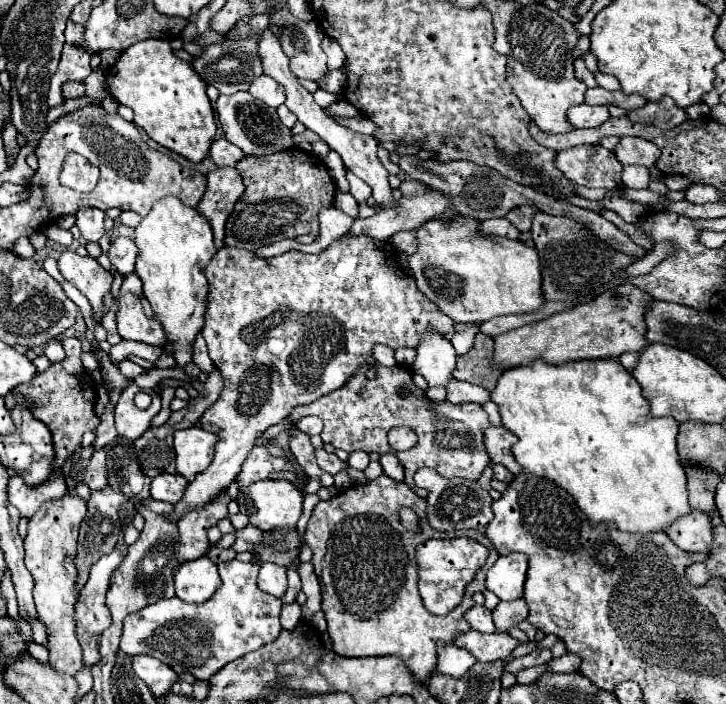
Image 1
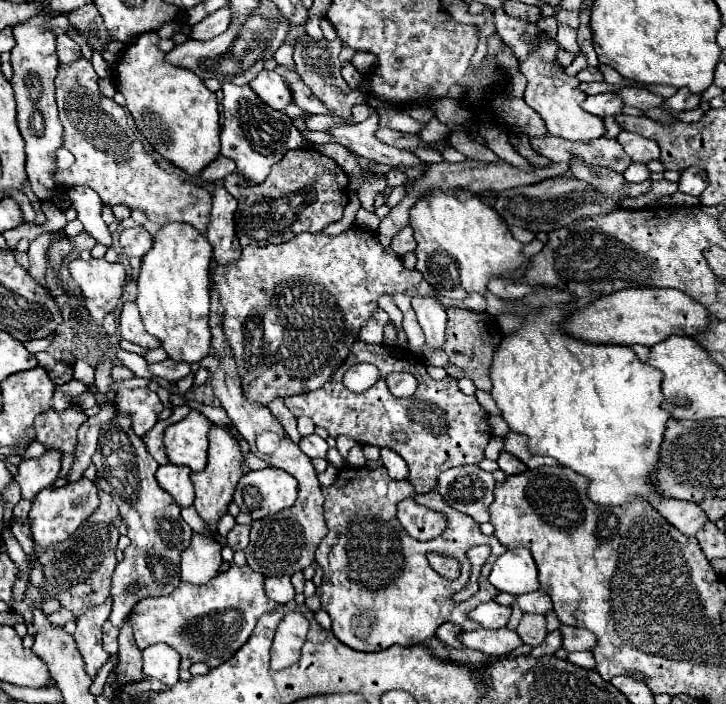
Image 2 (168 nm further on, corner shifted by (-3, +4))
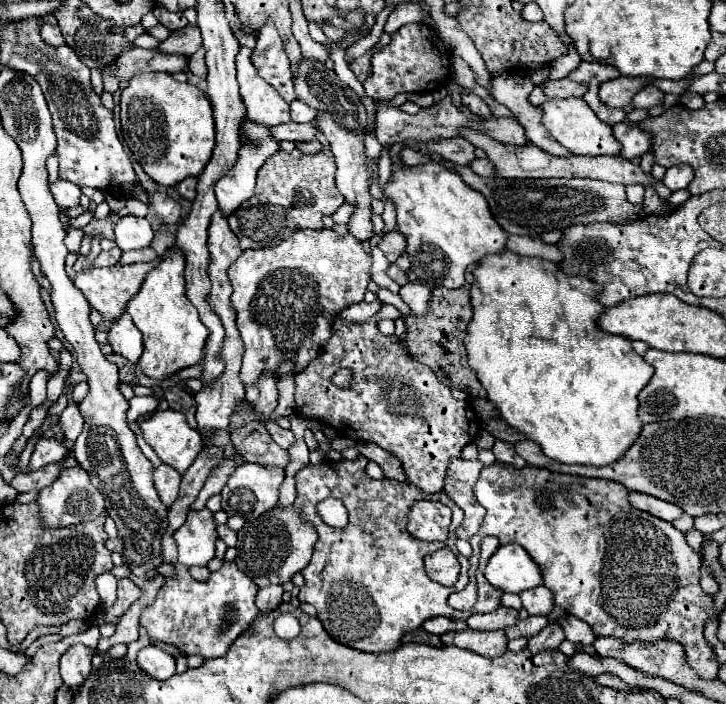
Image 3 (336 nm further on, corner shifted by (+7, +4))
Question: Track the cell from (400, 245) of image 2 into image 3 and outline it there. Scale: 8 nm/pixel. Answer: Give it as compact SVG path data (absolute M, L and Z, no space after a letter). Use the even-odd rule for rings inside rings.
M393 230L393 232L389 232L389 234L385 234L383 238L381 238L381 242L377 244L377 248L381 248L381 252L387 256L387 260L393 264L403 252L405 252L405 236L401 234L401 232L397 232L397 230Z

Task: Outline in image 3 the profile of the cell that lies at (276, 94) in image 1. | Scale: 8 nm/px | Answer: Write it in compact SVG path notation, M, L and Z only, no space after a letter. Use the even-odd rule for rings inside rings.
M241 46L237 52L237 82L247 106L247 120L253 120L253 124L269 124L269 128L287 124L291 120L289 104L277 96L277 90L257 76L249 56L251 50Z

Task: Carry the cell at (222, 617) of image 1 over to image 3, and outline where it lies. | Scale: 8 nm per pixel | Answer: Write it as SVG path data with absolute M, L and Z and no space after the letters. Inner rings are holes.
M223 560L223 566L205 582L191 578L189 568L175 564L175 574L165 578L153 606L141 614L141 624L147 628L151 642L167 642L177 646L185 656L199 654L205 660L223 656L233 640L245 632L245 628L257 618L255 606L257 586L245 574L239 572L235 562Z

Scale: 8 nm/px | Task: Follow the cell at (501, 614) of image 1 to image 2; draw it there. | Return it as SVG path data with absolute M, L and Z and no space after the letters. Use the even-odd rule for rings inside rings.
M543 590L521 594L515 598L515 604L529 614L545 614L551 610L551 598Z

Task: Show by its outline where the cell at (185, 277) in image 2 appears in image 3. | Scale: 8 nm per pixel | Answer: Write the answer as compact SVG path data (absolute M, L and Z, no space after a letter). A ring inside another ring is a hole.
M171 248L167 254L163 254L163 262L147 274L139 294L127 304L127 314L143 334L145 350L137 364L145 376L157 382L171 378L183 368L199 364L201 356L205 356L205 340L209 330L205 324L201 324L197 308L193 308L185 296L183 270L185 256L179 252L179 248Z

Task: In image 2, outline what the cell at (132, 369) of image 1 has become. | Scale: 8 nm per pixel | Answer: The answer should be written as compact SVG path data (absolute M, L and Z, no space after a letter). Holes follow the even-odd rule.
M171 358L159 362L159 364L149 364L149 370L151 374L167 380L167 382L177 382L181 378L185 378L191 370L189 370L189 364L181 364L181 362L175 362Z

